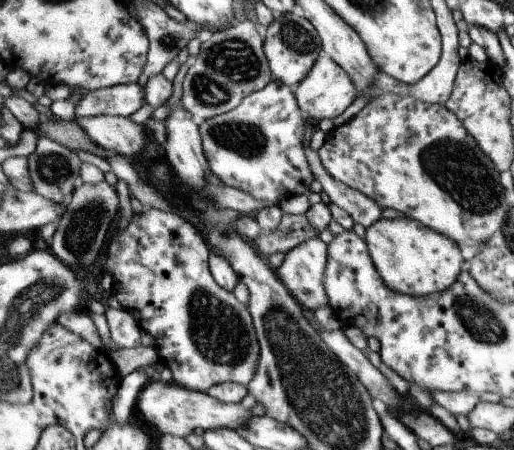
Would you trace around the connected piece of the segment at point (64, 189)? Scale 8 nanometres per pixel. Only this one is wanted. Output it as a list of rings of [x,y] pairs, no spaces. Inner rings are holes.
[[[38,137],[36,149],[27,156],[29,160],[29,174],[35,186],[35,193],[53,202],[68,202],[70,194],[74,194],[75,182],[81,177],[79,156],[73,150],[48,138]]]

